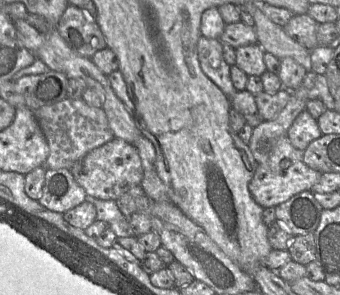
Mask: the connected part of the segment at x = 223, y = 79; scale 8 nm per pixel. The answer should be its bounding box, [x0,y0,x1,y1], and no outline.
[197,36,235,99]

